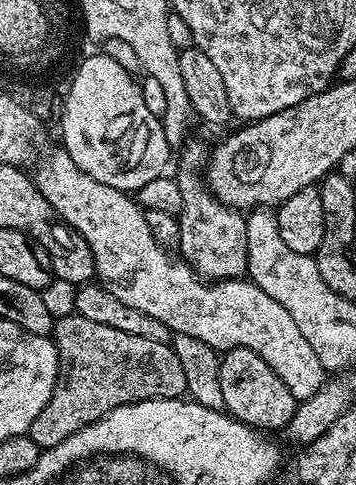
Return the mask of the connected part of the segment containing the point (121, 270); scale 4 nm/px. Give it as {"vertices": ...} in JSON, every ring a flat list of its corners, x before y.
{"vertices":[[64,150,53,152,35,171,37,188,51,202,53,209,67,221,73,231,83,234,87,246,93,255,96,268,96,279,102,288,106,288,119,302,132,306,135,310,143,310,143,314,151,314,158,322,169,327,170,333,187,334,191,338,199,338,199,342,207,342,207,346,216,348,218,353,230,352,232,348,246,348,255,350,283,383,297,401,311,398,317,392,313,388,313,366,320,366,320,362,313,362,315,350,303,338,299,326,295,326,291,314,271,298,271,294,263,294,259,286,248,278,240,280,219,280,206,282,170,249,165,248,151,234,151,226,147,226,145,209,137,203,130,193,115,190,115,186,103,186,103,182,95,182,91,174,79,170,75,162]]}

